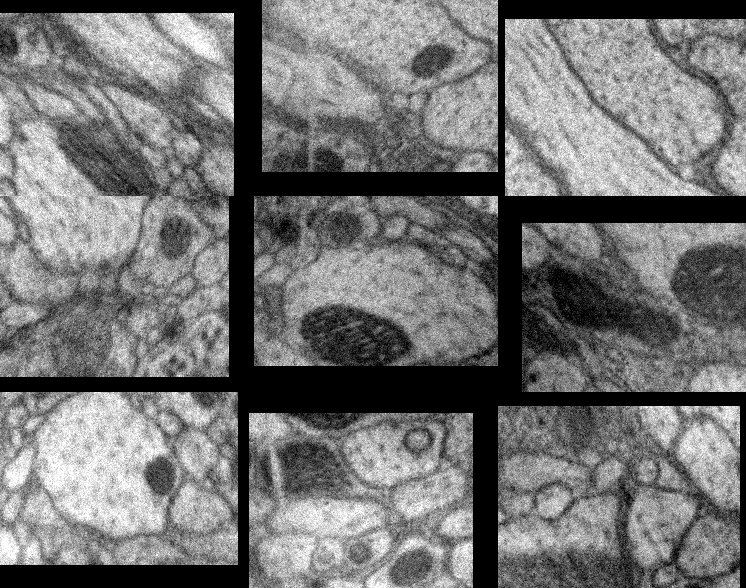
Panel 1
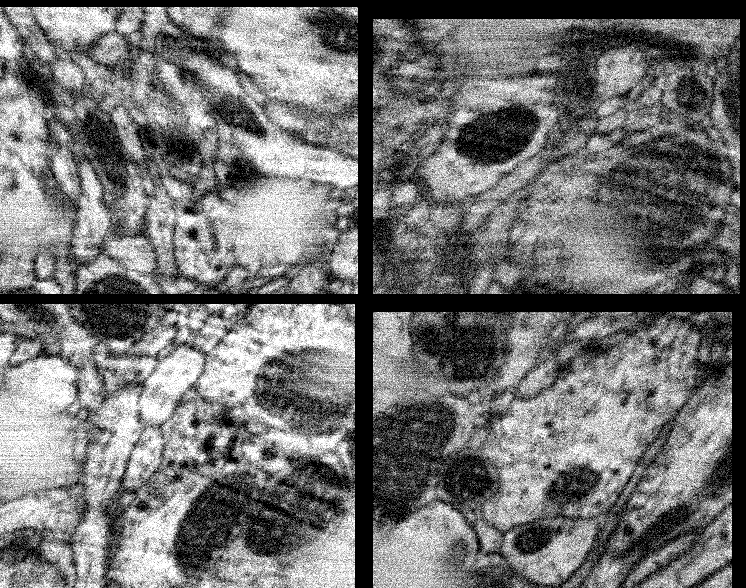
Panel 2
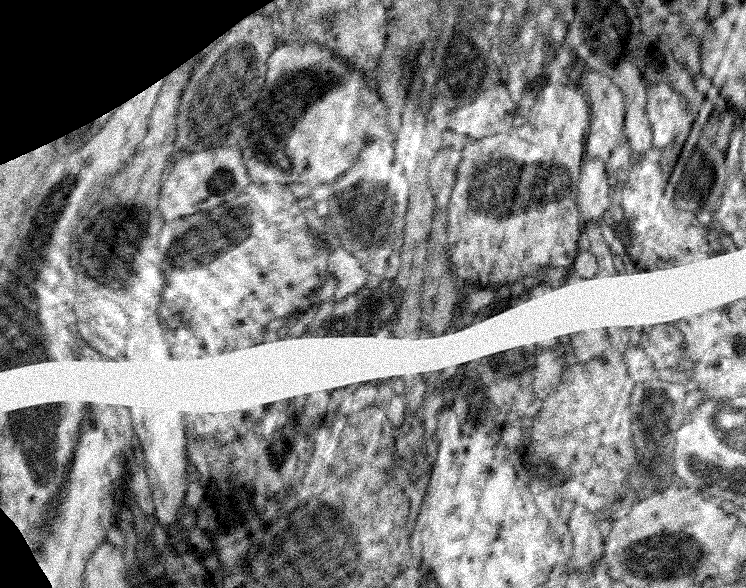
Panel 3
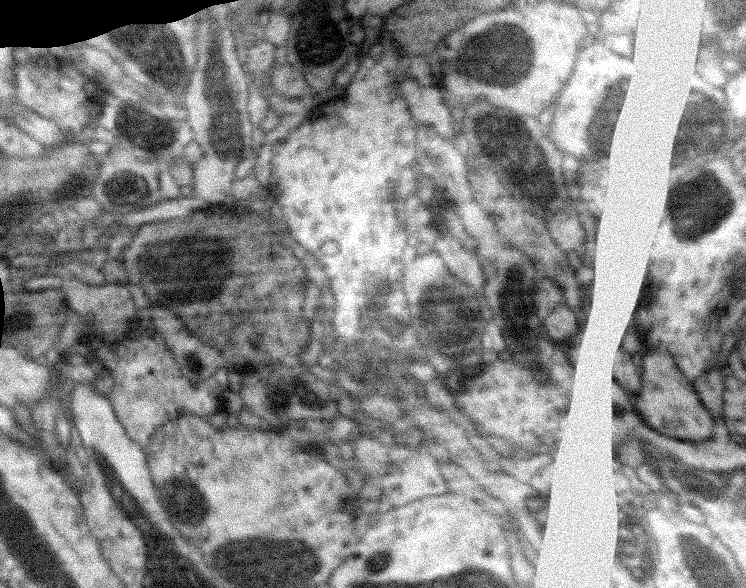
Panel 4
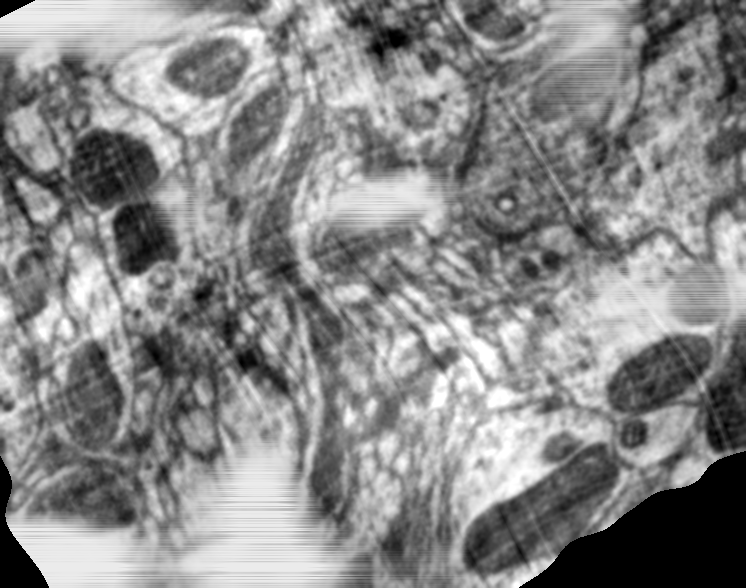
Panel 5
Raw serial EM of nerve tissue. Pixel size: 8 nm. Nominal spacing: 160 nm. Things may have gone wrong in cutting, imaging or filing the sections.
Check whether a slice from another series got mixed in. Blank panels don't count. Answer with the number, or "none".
1

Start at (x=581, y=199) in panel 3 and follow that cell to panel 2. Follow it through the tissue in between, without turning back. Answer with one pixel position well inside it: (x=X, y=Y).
(x=177, y=372)

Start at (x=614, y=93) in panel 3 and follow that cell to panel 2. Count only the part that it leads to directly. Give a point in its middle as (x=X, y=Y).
(x=143, y=460)

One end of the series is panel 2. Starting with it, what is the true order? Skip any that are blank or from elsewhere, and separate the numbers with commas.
2, 3, 4, 5

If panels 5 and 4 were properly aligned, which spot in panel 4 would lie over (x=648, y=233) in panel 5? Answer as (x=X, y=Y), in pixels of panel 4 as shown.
(x=179, y=430)

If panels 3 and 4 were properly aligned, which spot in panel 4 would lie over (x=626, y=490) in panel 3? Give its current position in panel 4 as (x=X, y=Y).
(x=479, y=131)

